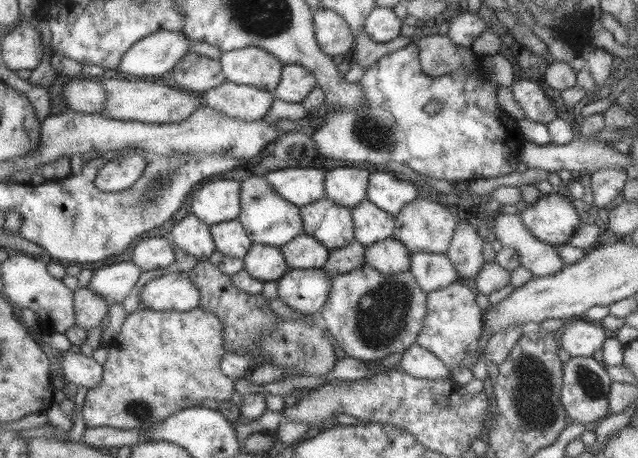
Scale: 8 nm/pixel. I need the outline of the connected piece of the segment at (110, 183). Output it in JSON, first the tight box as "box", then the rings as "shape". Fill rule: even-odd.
{"box":[93,151,146,193],"shape":[[[127,151],[127,155],[99,168],[93,181],[94,185],[96,189],[110,193],[128,189],[136,183],[146,165],[145,154]]]}

